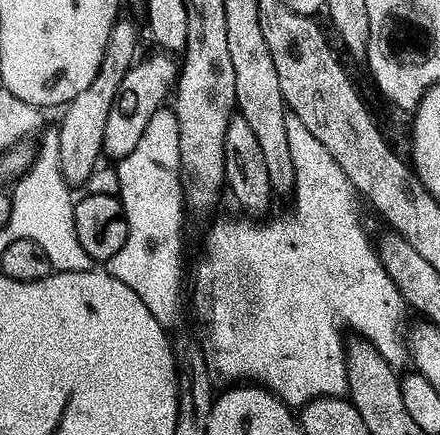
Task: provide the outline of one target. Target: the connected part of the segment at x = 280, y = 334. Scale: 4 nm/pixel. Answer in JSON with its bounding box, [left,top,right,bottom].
[195,115,409,407]

